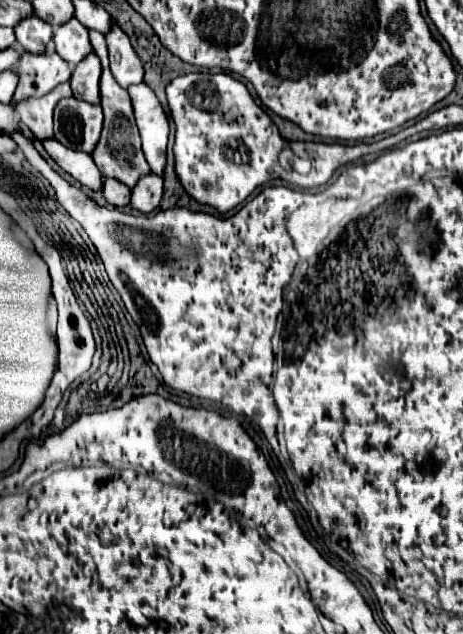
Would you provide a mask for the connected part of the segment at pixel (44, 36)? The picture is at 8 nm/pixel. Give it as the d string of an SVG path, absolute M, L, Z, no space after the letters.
M28 17L24 23L16 25L16 41L24 47L28 53L46 53L48 43L52 41L52 25L44 23L38 17Z

